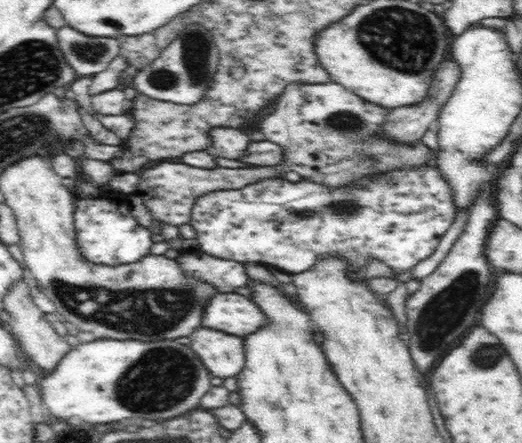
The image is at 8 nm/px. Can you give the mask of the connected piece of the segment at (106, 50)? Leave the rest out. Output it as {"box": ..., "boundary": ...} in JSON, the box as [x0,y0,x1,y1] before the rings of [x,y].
{"box":[57,26,120,77],"boundary":[[[68,26],[61,27],[57,31],[62,54],[80,75],[93,77],[98,71],[106,69],[110,59],[120,53],[118,38],[100,39],[86,36],[74,27]]]}

